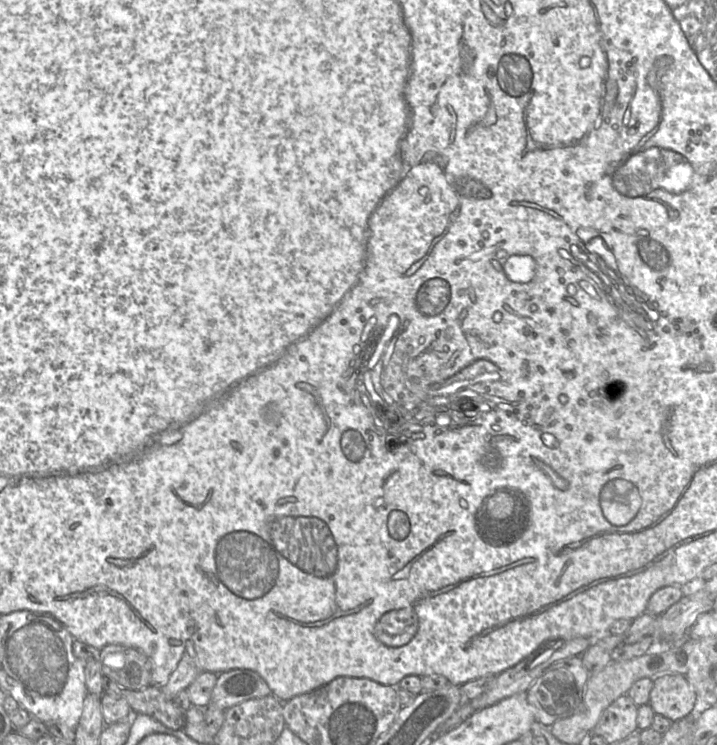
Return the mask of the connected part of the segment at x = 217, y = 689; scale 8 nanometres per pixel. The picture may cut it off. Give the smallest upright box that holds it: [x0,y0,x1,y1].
[211,669,271,710]

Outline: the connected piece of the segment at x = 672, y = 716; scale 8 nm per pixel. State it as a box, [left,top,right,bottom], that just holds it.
[649,673,697,722]

